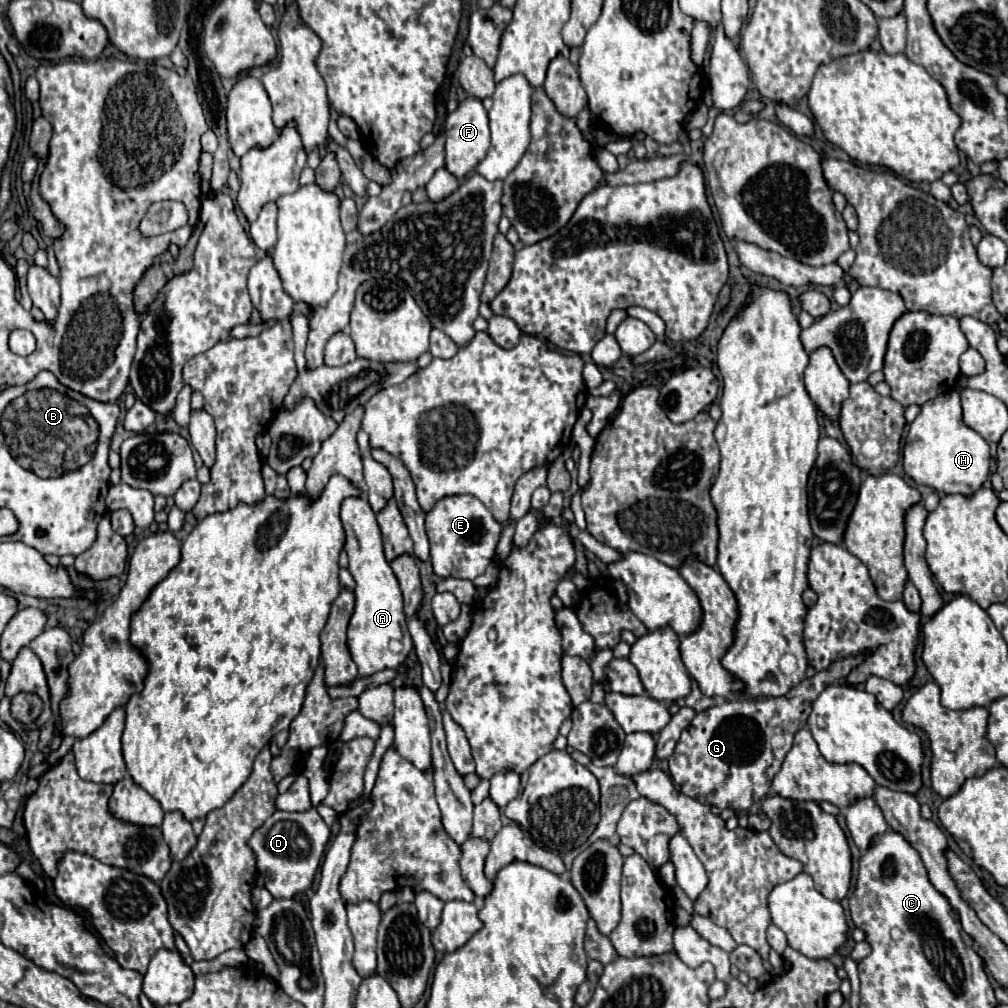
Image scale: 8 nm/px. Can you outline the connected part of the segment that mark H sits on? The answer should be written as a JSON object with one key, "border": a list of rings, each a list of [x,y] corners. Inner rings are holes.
{"border":[[[943,393],[927,401],[917,419],[909,427],[903,447],[903,469],[919,485],[933,487],[939,493],[971,495],[989,477],[989,445],[987,441],[963,423],[959,393]]]}

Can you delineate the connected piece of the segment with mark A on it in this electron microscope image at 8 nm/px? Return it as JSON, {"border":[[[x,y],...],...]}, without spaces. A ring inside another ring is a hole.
{"border":[[[347,497],[341,503],[341,521],[347,535],[345,551],[349,555],[349,571],[355,579],[355,613],[349,621],[347,643],[353,661],[359,667],[359,675],[373,675],[383,669],[397,669],[413,650],[413,642],[407,629],[403,597],[399,581],[385,559],[383,535],[377,525],[375,511],[365,497]]]}

